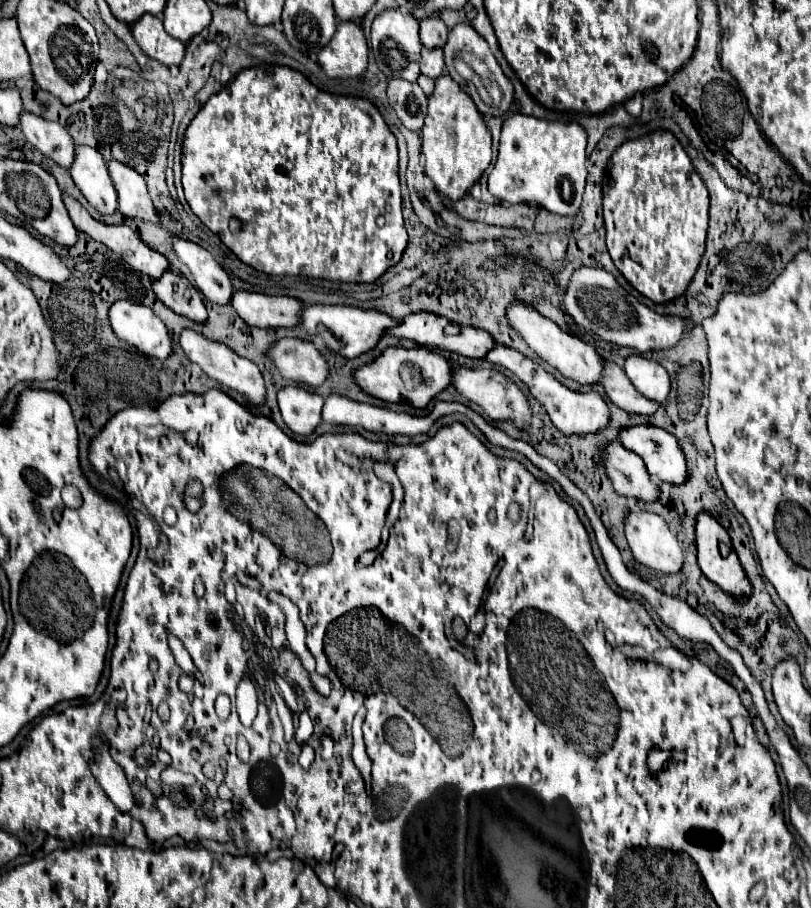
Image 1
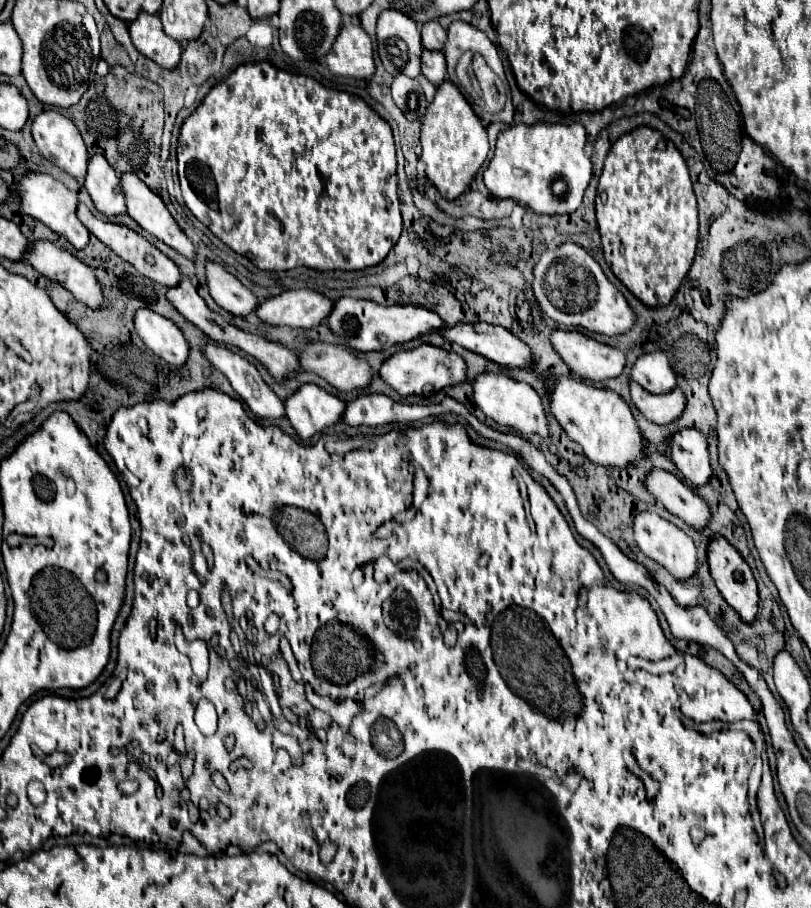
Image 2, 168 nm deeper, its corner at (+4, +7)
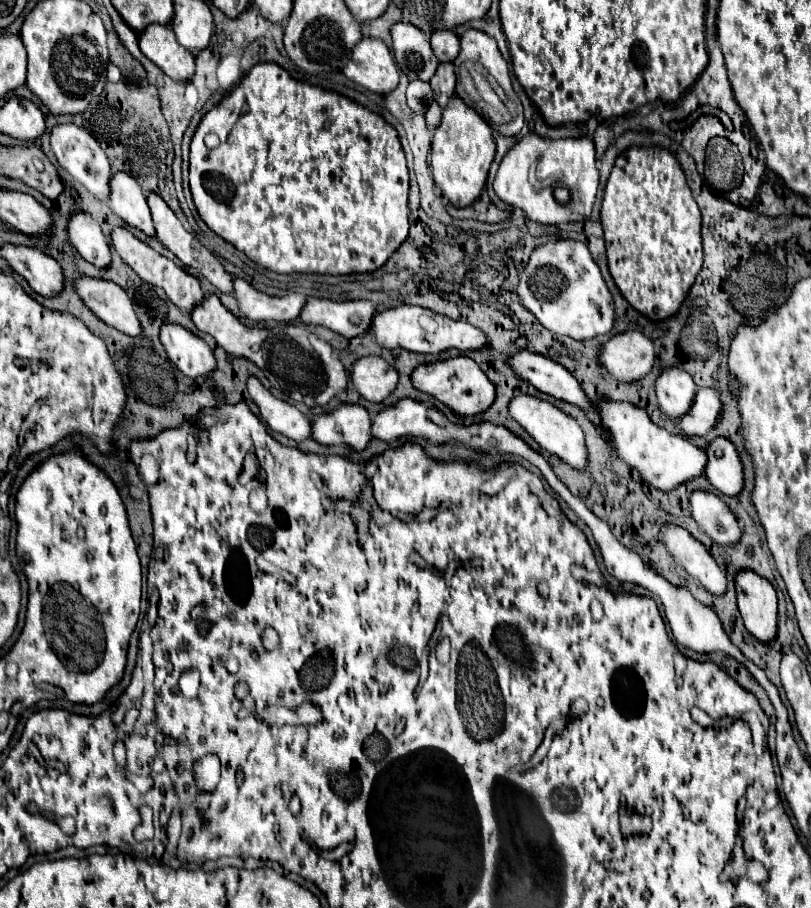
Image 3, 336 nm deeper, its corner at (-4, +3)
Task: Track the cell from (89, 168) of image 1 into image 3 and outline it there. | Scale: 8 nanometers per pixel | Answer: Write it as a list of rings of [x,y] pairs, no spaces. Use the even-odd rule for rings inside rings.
[[[116,172],[110,178],[110,194],[108,194],[108,206],[114,214],[118,214],[124,222],[130,226],[146,232],[148,236],[154,236],[150,210],[144,198],[144,192],[136,184],[136,180],[126,172]]]

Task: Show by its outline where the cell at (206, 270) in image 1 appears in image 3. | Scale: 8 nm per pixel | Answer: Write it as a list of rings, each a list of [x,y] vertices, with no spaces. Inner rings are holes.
[[[234,278],[232,284],[234,284],[232,296],[236,298],[240,312],[254,322],[298,320],[300,308],[304,306],[304,300],[306,300],[302,294],[288,294],[288,296],[282,296],[282,298],[268,296],[268,294],[252,288],[242,278]]]

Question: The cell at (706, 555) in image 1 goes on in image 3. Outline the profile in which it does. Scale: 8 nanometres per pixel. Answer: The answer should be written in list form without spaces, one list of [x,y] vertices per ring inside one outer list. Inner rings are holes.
[[[740,570],[734,576],[738,608],[746,630],[760,642],[776,638],[776,592],[772,584],[752,570]]]

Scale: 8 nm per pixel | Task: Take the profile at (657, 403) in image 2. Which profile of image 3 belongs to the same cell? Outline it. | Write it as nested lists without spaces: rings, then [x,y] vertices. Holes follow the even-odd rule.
[[[702,388],[702,390],[696,392],[692,408],[684,416],[678,416],[678,420],[672,420],[672,424],[678,428],[678,432],[682,436],[704,436],[708,432],[708,428],[716,424],[718,414],[720,414],[720,400],[718,400],[718,396],[714,394],[714,390]]]

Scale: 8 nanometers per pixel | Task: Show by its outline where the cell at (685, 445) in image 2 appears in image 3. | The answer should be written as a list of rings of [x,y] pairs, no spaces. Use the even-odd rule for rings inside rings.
[[[714,438],[704,448],[708,462],[704,476],[710,484],[726,496],[734,496],[742,490],[742,464],[734,450],[734,444],[728,438]]]

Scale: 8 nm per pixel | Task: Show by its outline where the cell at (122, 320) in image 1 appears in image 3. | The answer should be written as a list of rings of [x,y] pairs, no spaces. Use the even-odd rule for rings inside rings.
[[[162,324],[160,342],[172,364],[190,378],[198,378],[216,368],[208,344],[180,324]]]

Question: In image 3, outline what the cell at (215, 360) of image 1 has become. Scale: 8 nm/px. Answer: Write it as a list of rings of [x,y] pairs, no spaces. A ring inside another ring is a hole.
[[[248,376],[248,394],[260,410],[260,416],[274,432],[296,442],[310,436],[310,420],[292,404],[276,398],[256,376]]]

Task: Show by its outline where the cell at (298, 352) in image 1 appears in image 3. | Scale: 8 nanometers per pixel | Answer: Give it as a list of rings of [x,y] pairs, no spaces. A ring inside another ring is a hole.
[[[380,356],[358,358],[350,368],[350,380],[368,402],[382,402],[398,384],[398,372]]]

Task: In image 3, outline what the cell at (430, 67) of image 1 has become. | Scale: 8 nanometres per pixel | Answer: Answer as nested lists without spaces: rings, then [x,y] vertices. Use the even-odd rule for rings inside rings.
[[[444,62],[436,68],[432,80],[432,90],[434,90],[434,100],[440,104],[440,108],[446,106],[448,98],[454,94],[456,90],[456,72],[454,72],[454,64],[452,62]]]

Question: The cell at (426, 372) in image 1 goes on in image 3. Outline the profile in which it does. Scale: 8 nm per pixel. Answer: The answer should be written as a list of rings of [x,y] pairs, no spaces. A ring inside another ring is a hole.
[[[468,356],[438,360],[434,364],[420,364],[412,372],[410,382],[416,390],[440,400],[444,406],[452,408],[456,414],[462,414],[462,416],[468,416],[468,414],[472,416],[472,414],[484,412],[486,408],[490,408],[490,404],[494,402],[494,396],[496,396],[492,382],[486,378],[486,374],[480,370],[480,366]]]

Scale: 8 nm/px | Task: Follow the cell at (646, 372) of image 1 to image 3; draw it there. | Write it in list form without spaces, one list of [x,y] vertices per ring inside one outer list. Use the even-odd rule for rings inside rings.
[[[678,366],[666,368],[656,378],[656,398],[658,398],[660,410],[668,418],[682,416],[690,408],[694,394],[696,394],[696,384],[692,376]]]

